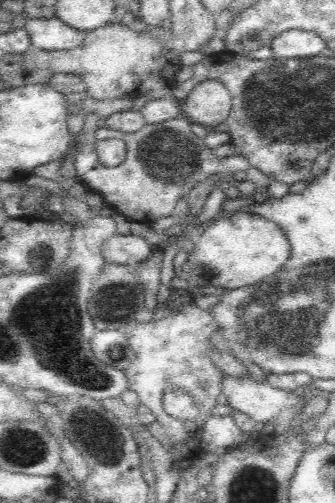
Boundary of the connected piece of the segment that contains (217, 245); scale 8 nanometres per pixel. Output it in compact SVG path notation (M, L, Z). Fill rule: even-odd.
M245 209L238 213L219 213L207 229L194 239L193 250L188 253L180 276L196 286L216 285L220 291L236 290L254 285L277 273L290 255L290 244L277 224L252 214Z

